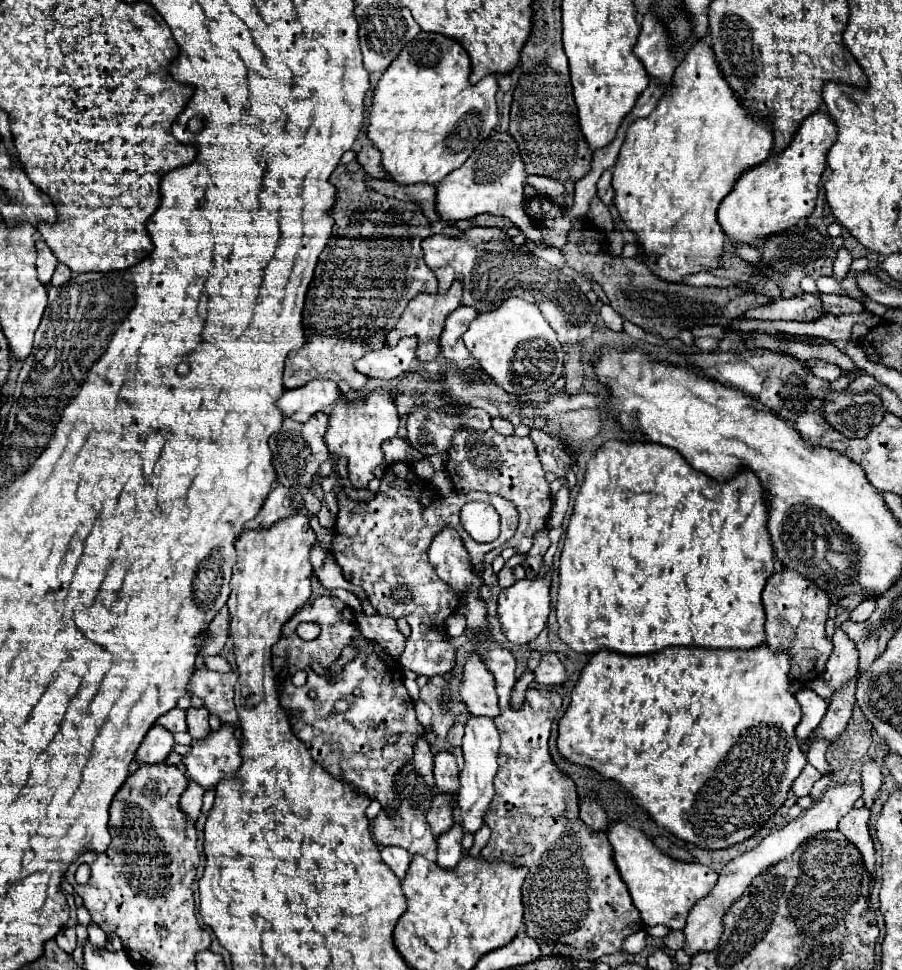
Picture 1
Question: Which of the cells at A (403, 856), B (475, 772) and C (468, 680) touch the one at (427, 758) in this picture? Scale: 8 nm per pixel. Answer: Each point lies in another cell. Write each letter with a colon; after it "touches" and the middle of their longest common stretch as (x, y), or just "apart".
A: apart
B: apart
C: apart

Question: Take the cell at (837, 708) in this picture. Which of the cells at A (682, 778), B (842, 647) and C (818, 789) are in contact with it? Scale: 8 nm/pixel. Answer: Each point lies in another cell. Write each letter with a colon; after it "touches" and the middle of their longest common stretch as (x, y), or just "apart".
A: touches (801, 750)
B: touches (844, 685)
C: apart

